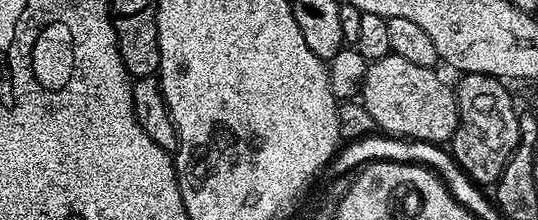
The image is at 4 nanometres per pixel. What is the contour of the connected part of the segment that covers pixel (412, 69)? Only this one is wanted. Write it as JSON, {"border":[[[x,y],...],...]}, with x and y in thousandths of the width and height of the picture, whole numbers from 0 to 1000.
{"border":[[[721,250],[704,273],[682,286],[680,332],[673,345],[669,441],[688,545],[697,564],[697,586],[723,609],[732,627],[758,636],[784,636],[790,655],[827,659],[844,632],[844,600],[851,586],[851,445],[842,395],[836,400],[812,345],[807,309],[771,300],[758,282],[758,264]]]}

